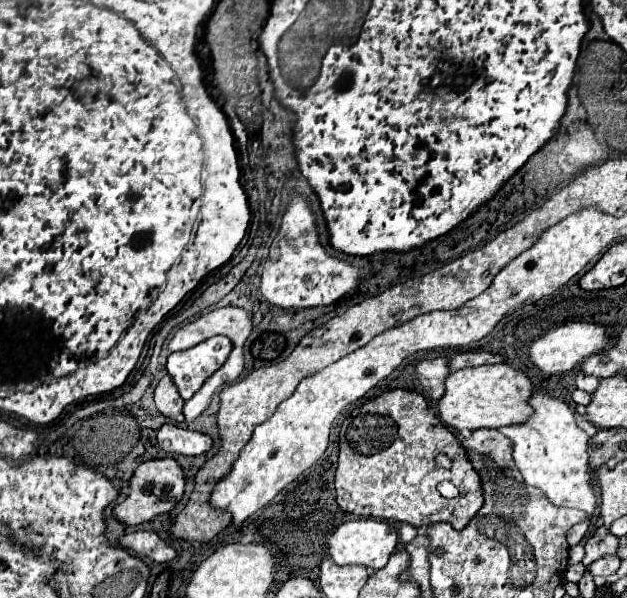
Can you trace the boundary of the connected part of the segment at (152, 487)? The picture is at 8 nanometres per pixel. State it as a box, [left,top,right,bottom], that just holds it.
[114,458,184,526]

